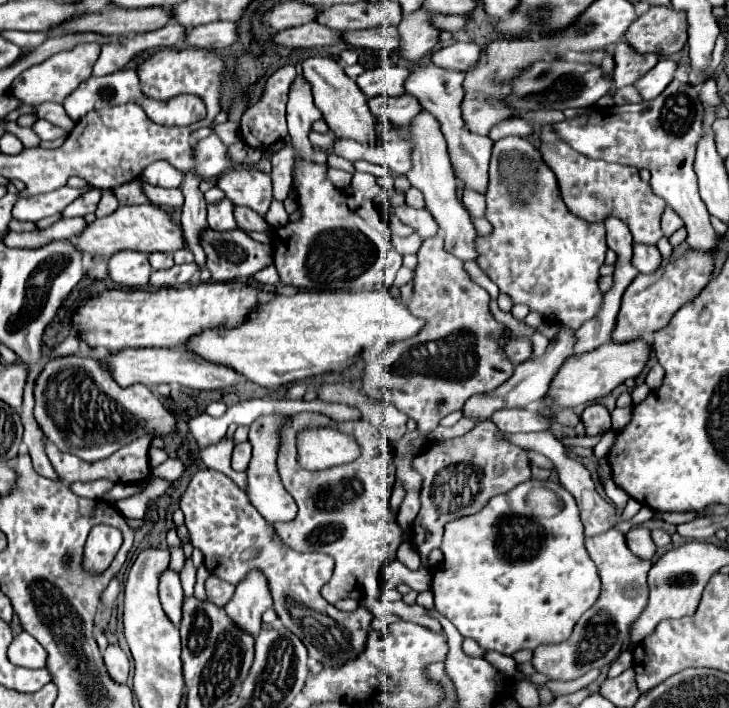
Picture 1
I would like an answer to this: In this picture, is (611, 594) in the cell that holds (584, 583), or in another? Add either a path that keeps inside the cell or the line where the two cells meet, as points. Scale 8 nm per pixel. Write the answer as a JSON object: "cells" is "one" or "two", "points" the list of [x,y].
{"cells":"two","points":[[570,636],[578,619],[592,607],[601,591],[601,581],[595,563],[590,559],[585,548],[585,537]]}

